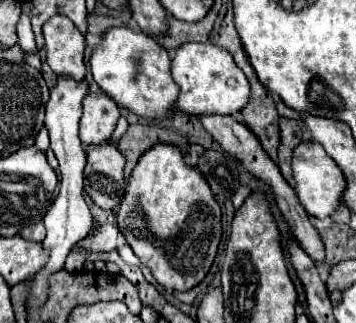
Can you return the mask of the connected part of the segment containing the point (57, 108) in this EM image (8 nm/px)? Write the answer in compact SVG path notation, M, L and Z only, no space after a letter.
M58 78L56 86L50 90L50 98L48 98L48 106L46 106L46 128L50 132L50 148L54 150L58 162L60 162L60 192L56 196L56 200L52 202L50 210L44 216L44 226L48 230L46 238L44 238L44 248L50 250L50 260L46 264L44 270L40 270L40 274L34 276L34 286L30 288L28 294L28 304L30 306L38 306L46 300L48 294L48 278L64 268L64 260L70 252L70 248L82 240L84 236L88 236L88 232L92 230L92 214L90 208L84 200L84 168L86 164L85 148L78 138L78 122L82 118L82 100L88 94L88 84L86 80L76 82L74 78Z

